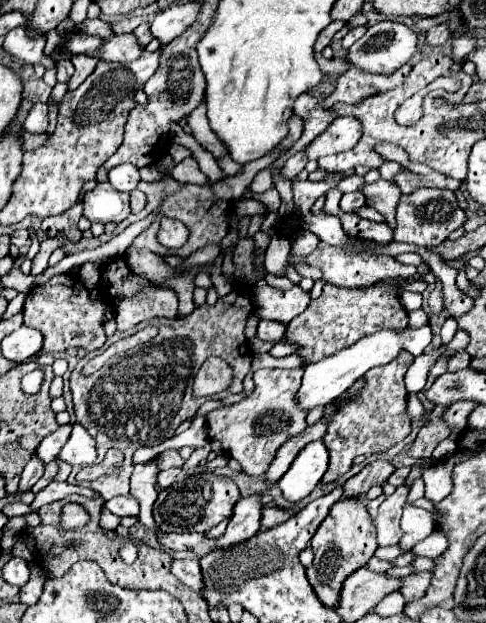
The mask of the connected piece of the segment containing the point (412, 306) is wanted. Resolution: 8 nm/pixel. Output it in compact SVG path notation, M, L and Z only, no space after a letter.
M406 291L400 295L399 299L407 312L421 309L423 301L421 293Z

